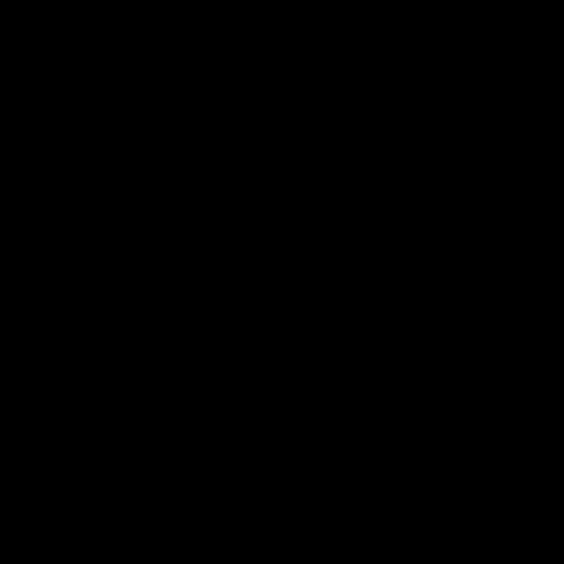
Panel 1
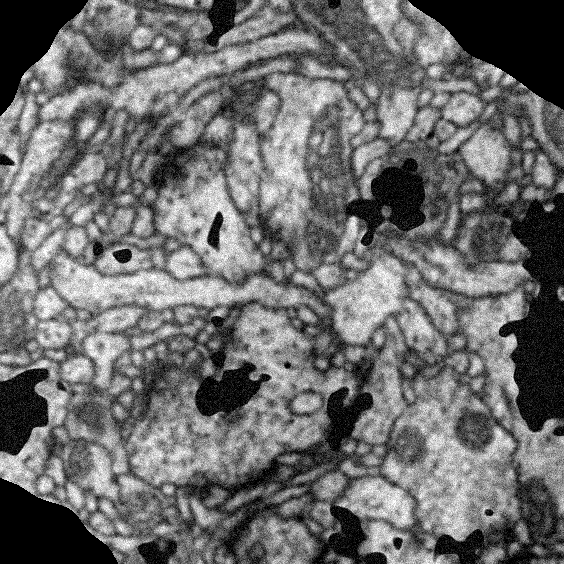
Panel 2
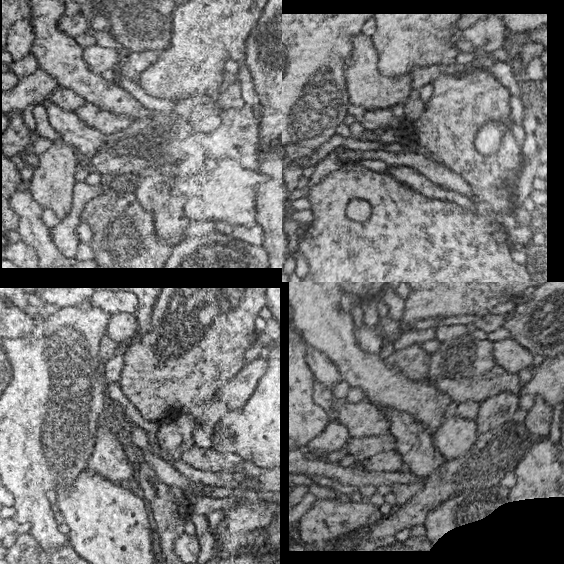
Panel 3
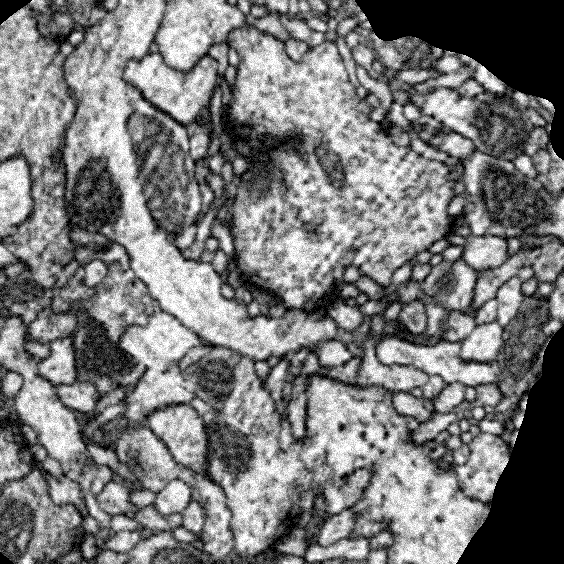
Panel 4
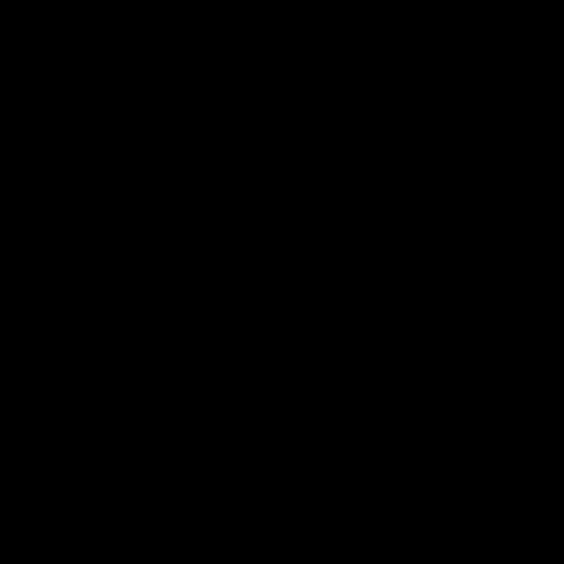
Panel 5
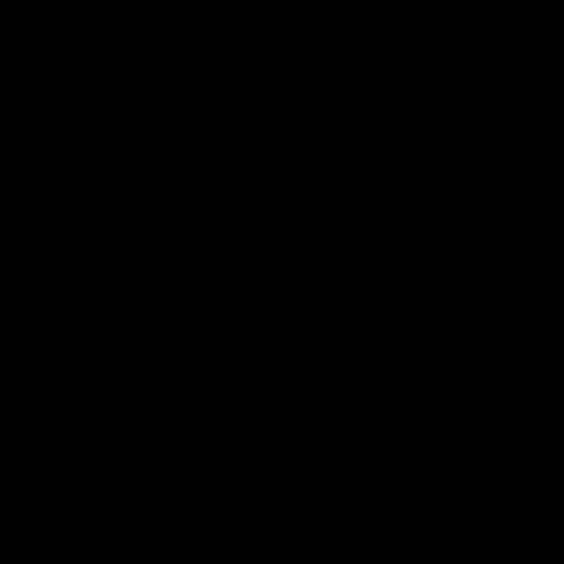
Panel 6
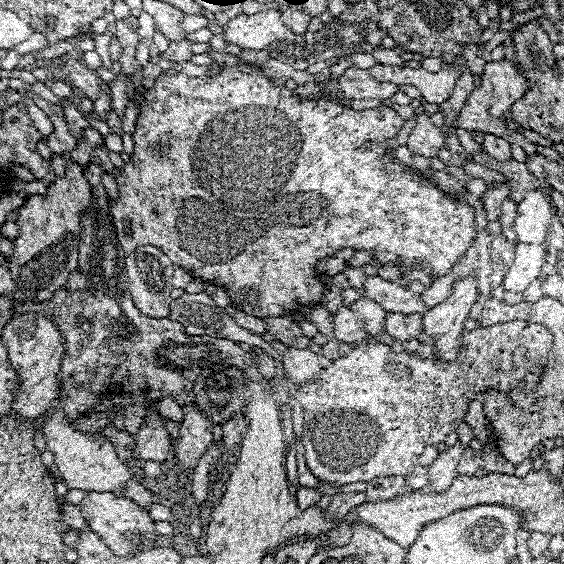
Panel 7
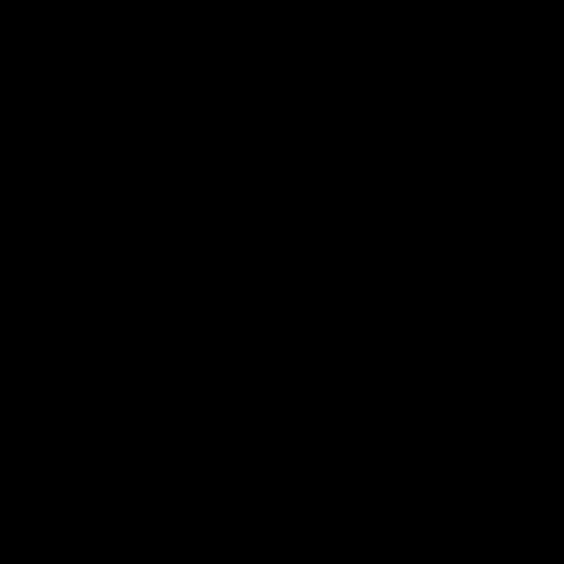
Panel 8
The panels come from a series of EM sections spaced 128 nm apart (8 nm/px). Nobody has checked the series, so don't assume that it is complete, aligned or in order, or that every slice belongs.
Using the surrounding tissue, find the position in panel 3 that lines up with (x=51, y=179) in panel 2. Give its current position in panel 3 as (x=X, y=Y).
(x=355, y=521)

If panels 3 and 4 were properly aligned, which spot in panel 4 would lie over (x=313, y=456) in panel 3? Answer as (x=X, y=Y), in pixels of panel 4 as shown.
(x=403, y=428)

